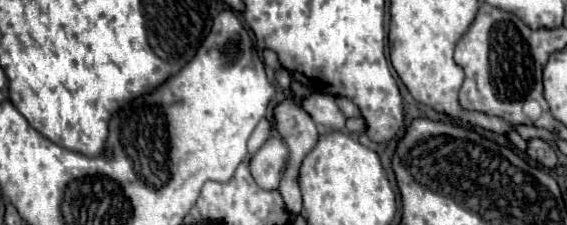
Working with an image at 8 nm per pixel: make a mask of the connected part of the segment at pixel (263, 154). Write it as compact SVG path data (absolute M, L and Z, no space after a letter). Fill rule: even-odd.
M271 137L251 159L251 175L255 183L265 191L277 191L281 181L281 169L285 165L287 147L279 137Z

